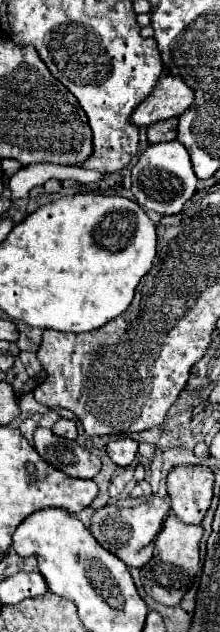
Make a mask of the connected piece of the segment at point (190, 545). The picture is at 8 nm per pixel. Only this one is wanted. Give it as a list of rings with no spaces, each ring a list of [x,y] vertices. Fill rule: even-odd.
[[[173,513],[165,519],[161,533],[155,539],[155,553],[151,561],[141,569],[141,583],[145,593],[163,605],[177,605],[185,591],[191,587],[195,575],[199,573],[199,541],[203,537],[201,525],[187,525]]]

